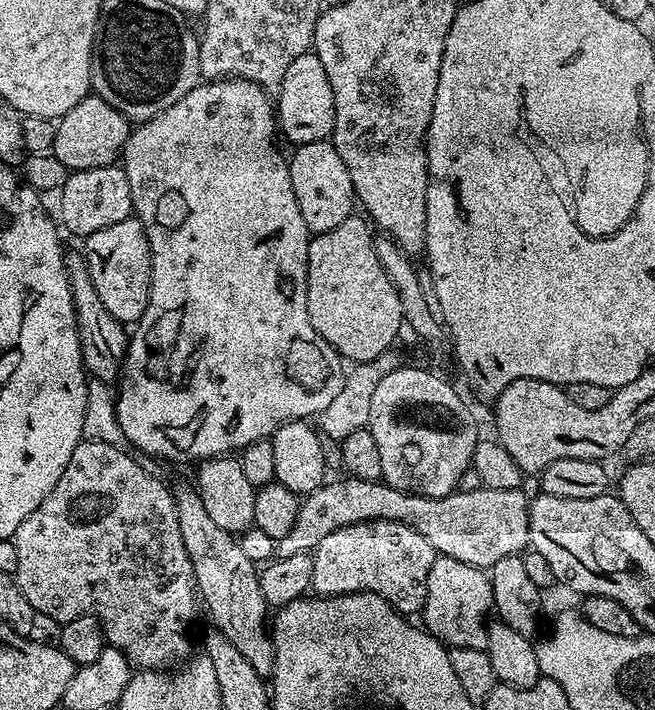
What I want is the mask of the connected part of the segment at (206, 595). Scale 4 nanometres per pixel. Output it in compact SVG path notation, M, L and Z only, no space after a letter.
M191 483L173 487L171 494L178 512L178 530L182 530L182 542L186 546L186 554L190 554L196 590L203 607L204 604L208 607L211 625L230 640L260 677L271 677L274 652L266 627L270 609L262 598L257 565L246 558L241 541L210 518L206 506L202 506L199 492Z

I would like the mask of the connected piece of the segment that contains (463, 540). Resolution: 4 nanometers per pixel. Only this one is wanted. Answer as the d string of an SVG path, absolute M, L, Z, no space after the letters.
M343 478L344 480L329 479L318 490L307 493L300 501L298 518L294 518L294 526L286 534L286 538L275 541L275 555L289 556L299 552L311 553L326 538L326 534L332 534L334 530L340 530L342 526L350 526L367 520L389 520L410 526L410 530L418 530L430 546L441 556L458 558L458 562L466 562L466 566L490 570L498 558L521 555L530 544L530 522L528 521L529 497L523 496L520 488L510 490L494 490L481 487L469 492L459 490L451 492L442 498L430 498L429 496L412 496L409 492L403 492L380 480L357 480L355 478Z

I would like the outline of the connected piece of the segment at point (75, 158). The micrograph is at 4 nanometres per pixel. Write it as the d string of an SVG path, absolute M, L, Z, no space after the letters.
M89 94L82 98L82 102L78 102L78 106L74 106L74 110L70 110L66 115L61 116L55 121L56 133L54 134L54 146L51 155L58 158L58 162L62 162L62 166L66 166L72 172L91 172L93 170L104 170L121 159L124 151L124 144L128 141L130 131L130 122L118 110L114 110L114 106L110 106L110 102L106 102L103 98L95 94Z

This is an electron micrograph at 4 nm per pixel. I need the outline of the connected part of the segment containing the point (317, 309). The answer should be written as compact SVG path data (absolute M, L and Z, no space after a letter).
M354 214L346 218L346 222L334 226L334 230L315 233L309 239L306 306L314 330L318 330L318 334L322 334L322 338L326 338L328 345L345 361L370 362L395 345L392 343L404 324L402 302L398 302L398 290L394 290L390 278L386 278L378 254L374 254L374 228L363 215Z

